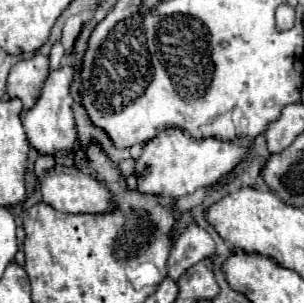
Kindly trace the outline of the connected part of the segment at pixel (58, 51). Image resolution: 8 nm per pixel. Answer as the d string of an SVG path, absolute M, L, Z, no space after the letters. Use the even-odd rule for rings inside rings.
M58 41L58 43L54 43L54 47L52 47L52 53L50 53L50 63L52 63L52 69L60 67L64 61L66 61L66 53L64 53L64 47L62 47L62 43Z

